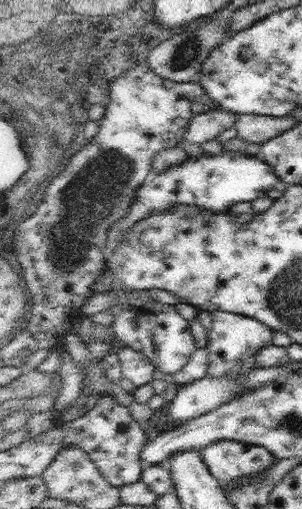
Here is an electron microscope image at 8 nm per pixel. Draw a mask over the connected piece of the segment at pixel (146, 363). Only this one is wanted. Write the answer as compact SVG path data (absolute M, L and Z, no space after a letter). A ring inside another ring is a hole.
M130 345L118 349L117 352L120 354L124 376L128 381L131 380L136 387L154 381L158 366L150 356Z

